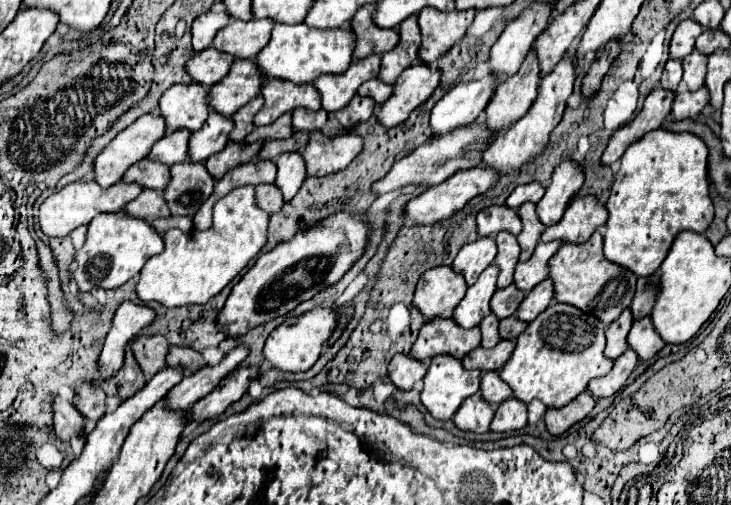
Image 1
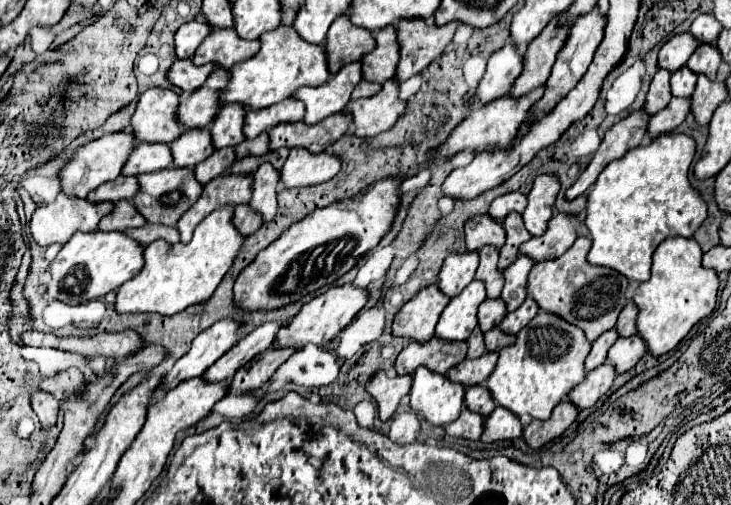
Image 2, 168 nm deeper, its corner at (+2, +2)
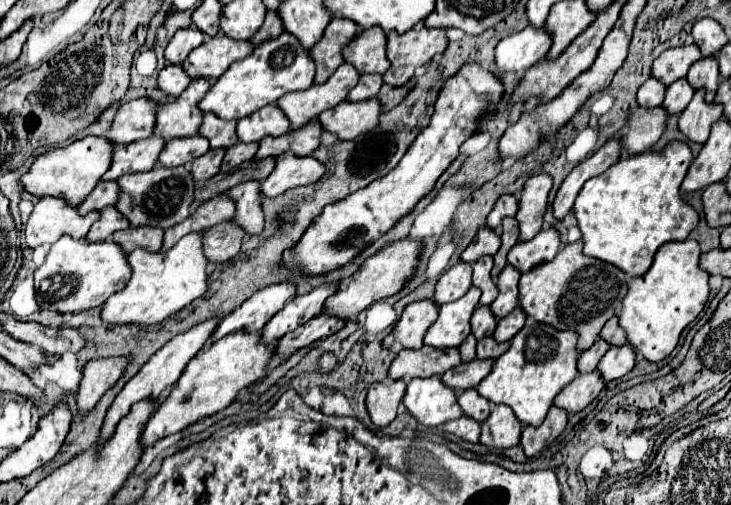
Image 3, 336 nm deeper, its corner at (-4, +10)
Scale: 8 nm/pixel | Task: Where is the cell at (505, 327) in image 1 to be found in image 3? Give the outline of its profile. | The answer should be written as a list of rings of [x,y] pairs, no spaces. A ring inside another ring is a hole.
[[[484,337],[478,341],[478,359],[498,359],[504,351],[508,351],[510,343],[498,343],[494,337]]]

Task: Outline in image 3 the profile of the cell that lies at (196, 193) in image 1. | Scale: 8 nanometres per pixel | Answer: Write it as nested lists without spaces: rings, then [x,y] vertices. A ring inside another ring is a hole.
[[[156,167],[148,173],[130,173],[118,179],[122,189],[116,209],[130,219],[130,225],[158,225],[168,229],[184,221],[192,211],[194,179],[186,167]]]

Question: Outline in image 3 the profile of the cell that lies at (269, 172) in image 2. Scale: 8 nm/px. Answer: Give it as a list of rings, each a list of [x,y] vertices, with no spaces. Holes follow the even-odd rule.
[[[244,181],[228,191],[228,195],[236,201],[234,221],[246,229],[248,235],[256,235],[264,229],[264,211],[262,211],[262,181]]]

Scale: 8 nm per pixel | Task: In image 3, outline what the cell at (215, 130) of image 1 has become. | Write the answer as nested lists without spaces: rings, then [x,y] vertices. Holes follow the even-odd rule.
[[[192,135],[192,137],[174,137],[166,143],[164,151],[160,153],[160,163],[164,167],[178,167],[194,161],[196,157],[202,157],[208,153],[210,145],[206,137]]]

